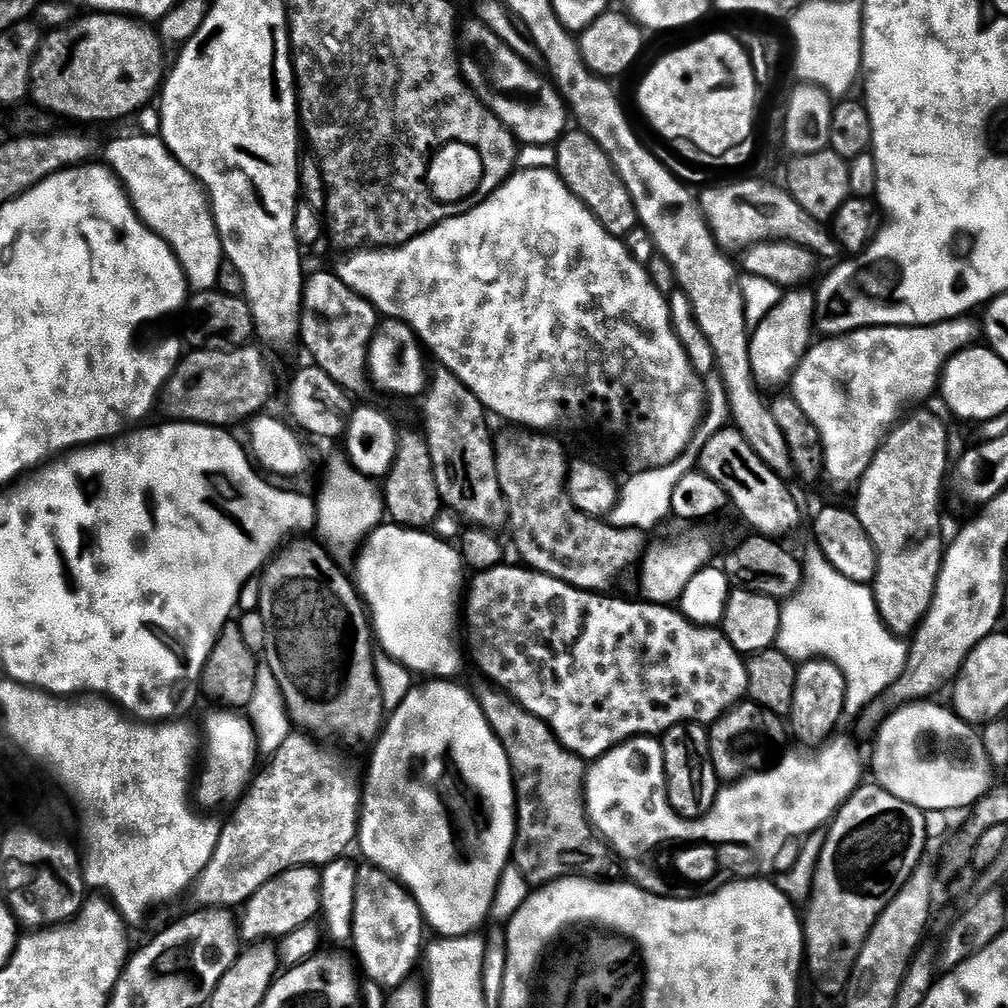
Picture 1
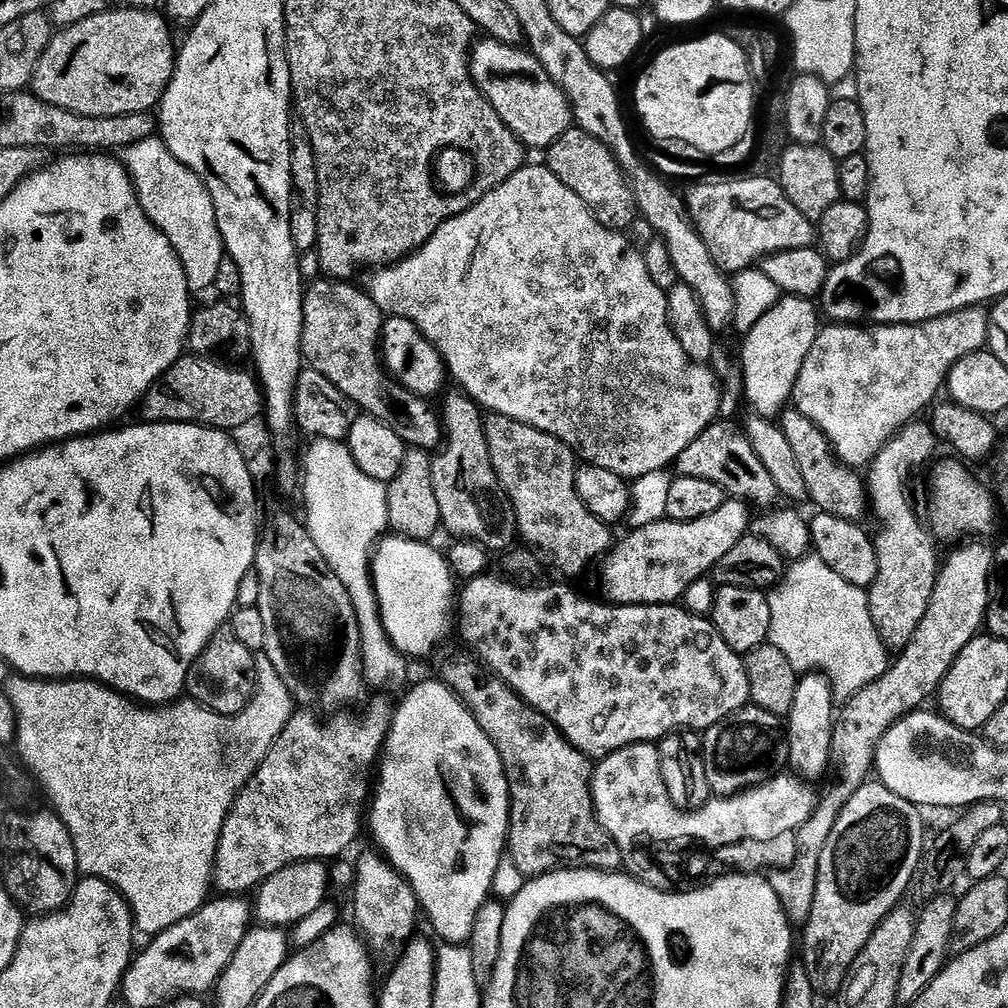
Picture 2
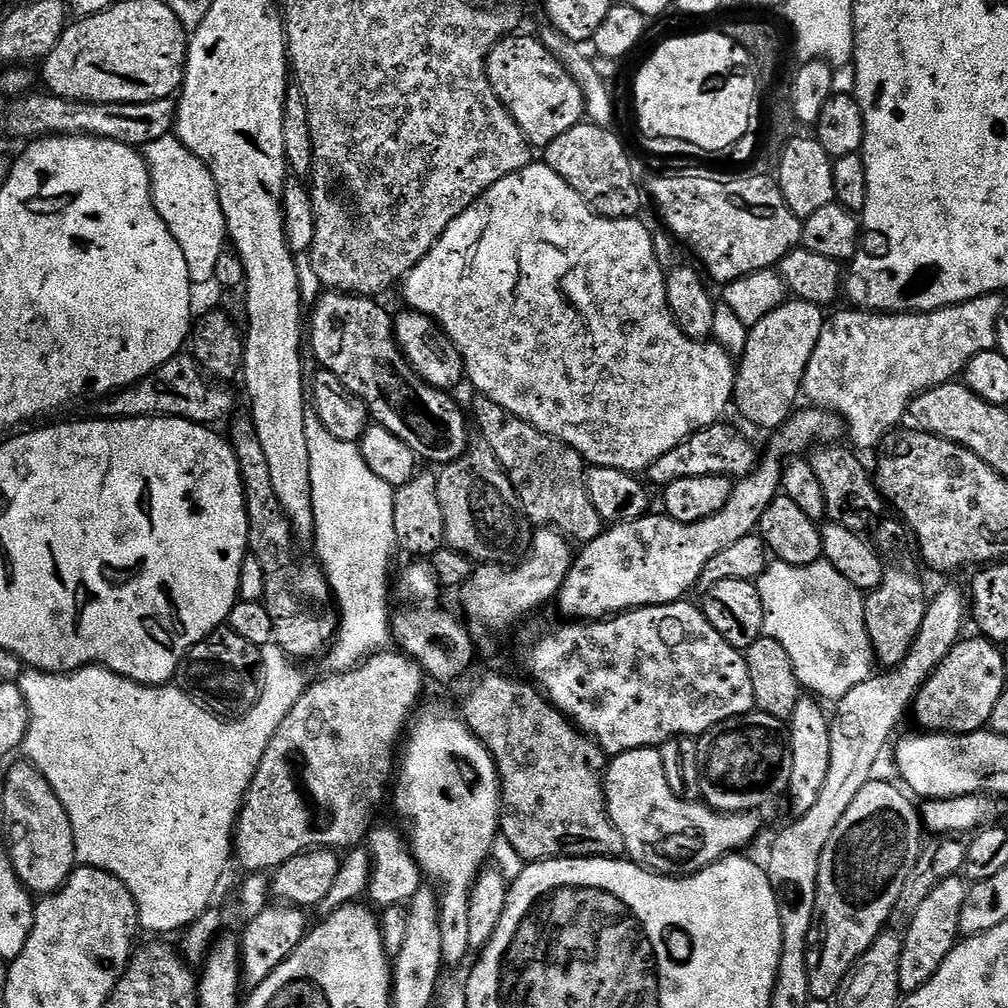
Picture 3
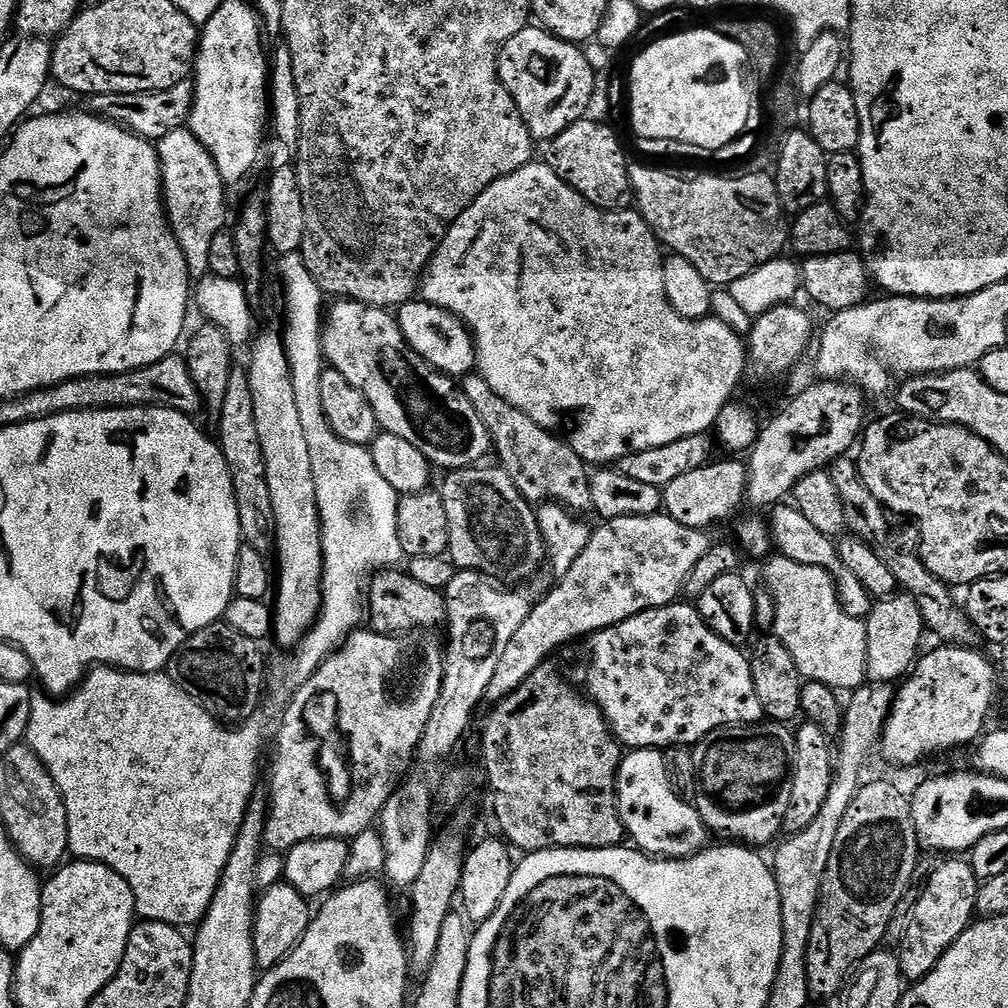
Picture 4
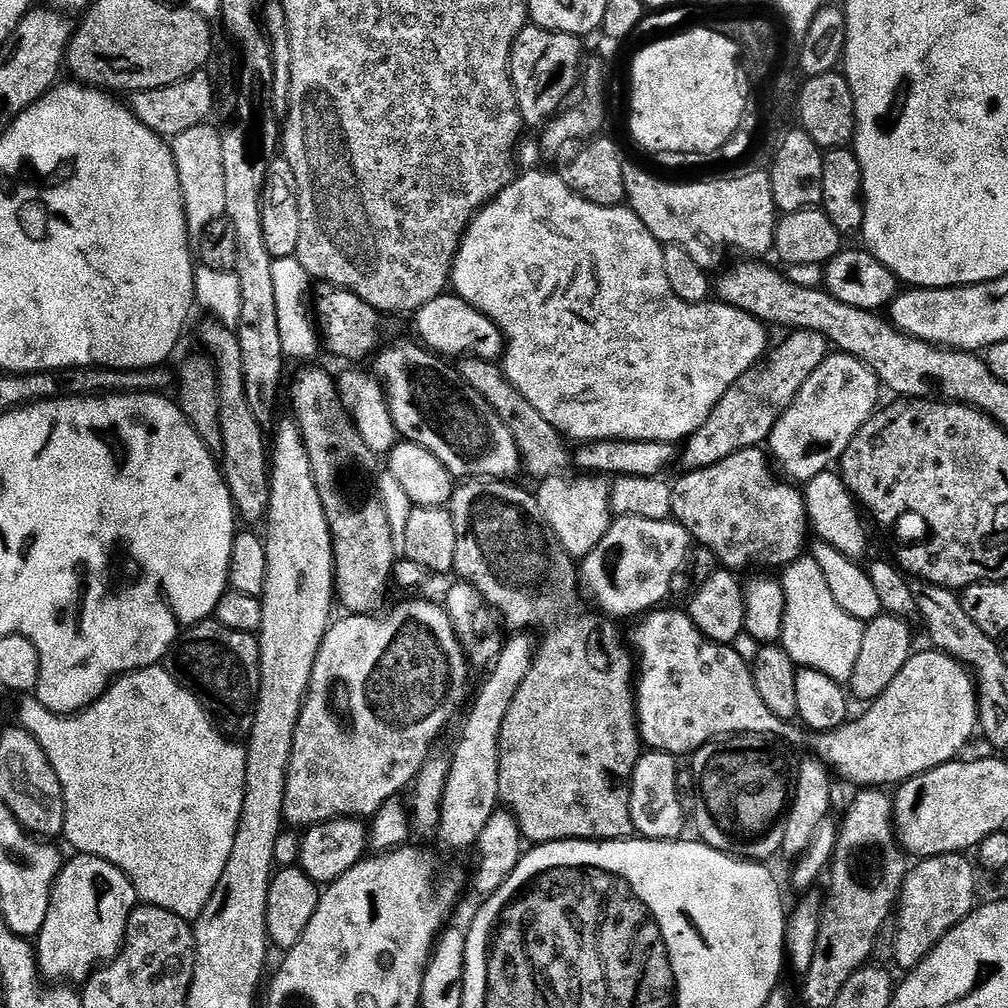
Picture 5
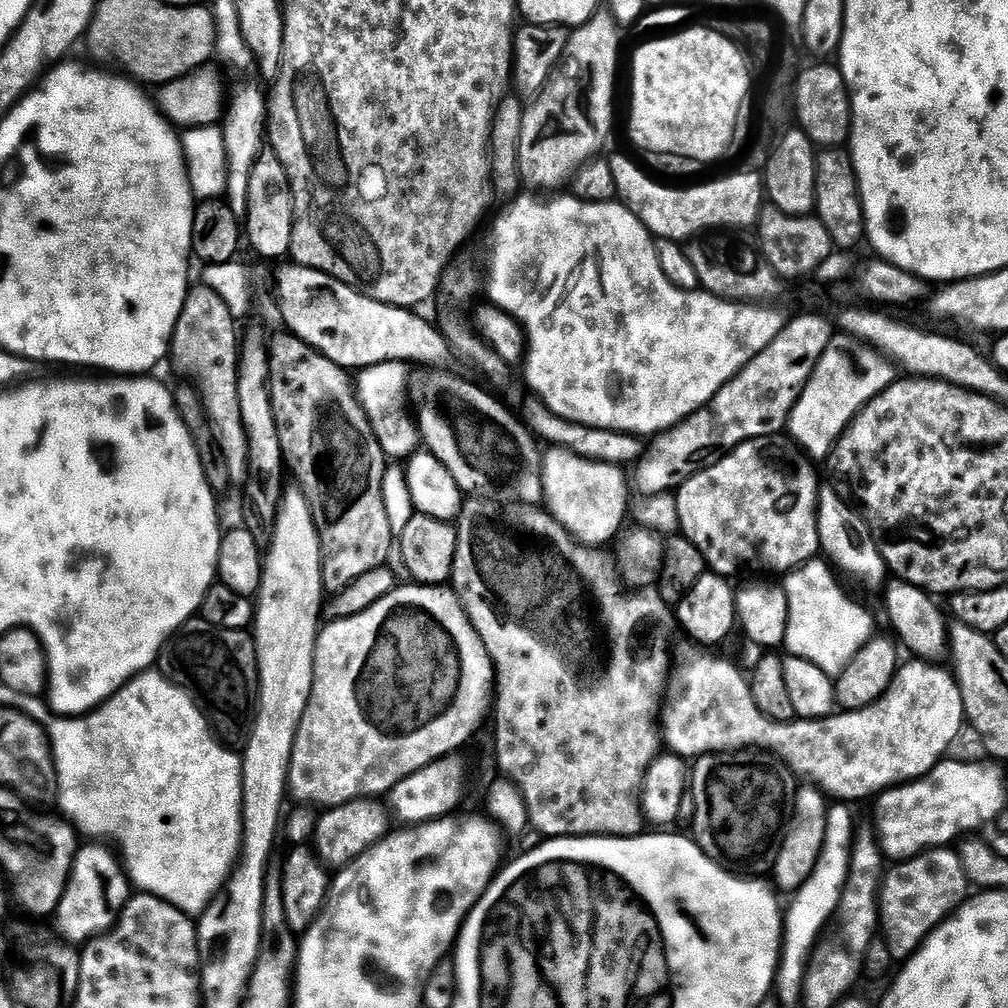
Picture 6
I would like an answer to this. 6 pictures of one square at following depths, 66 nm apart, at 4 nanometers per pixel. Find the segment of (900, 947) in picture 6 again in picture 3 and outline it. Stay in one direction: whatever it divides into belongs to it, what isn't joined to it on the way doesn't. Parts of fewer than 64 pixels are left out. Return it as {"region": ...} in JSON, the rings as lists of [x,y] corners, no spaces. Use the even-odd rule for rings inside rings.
{"region":[[[959,875],[950,876],[930,891],[926,900],[922,902],[922,906],[919,906],[902,936],[904,945],[900,955],[900,973],[898,974],[901,993],[916,992],[922,986],[926,986],[926,982],[930,982],[930,978],[938,974],[942,962],[946,962],[950,950],[961,939],[959,919],[962,918],[969,887],[967,879]]]}

